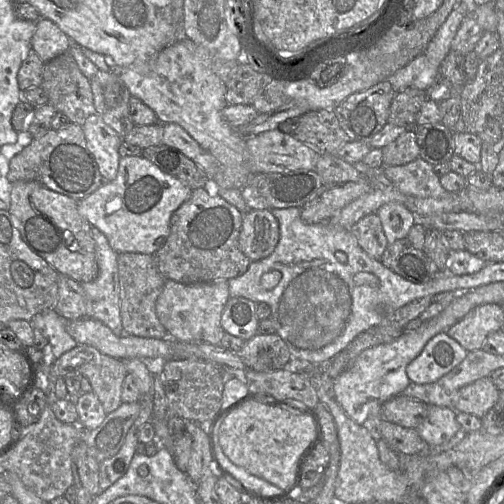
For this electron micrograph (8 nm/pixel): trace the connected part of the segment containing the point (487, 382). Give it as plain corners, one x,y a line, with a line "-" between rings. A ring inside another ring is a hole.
490,377
478,379
460,389
455,398
454,410
483,418
496,404
500,393

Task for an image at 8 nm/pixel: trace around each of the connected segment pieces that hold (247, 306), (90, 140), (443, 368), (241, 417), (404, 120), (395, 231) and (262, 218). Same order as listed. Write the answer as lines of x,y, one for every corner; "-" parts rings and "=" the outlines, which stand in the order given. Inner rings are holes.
243,297
229,298
221,316
222,329
248,341
258,333
257,303
=
97,113
90,115
81,126
87,149
92,153
100,174
106,182
113,181
118,173
121,156
119,148
123,141
=
447,332
431,338
422,352
408,364
406,373
412,383
436,382
467,356
468,351
=
256,401
232,411
219,423
218,429
223,453
246,470
244,474
235,475
237,479
252,493
268,498
279,496
295,485
299,460
314,436
315,426
309,415
=
417,88
398,91
390,106
388,122
407,131
415,131
418,127
417,114
427,99
426,91
=
389,202
376,212
382,222
383,230
389,244
406,238
418,218
406,206
399,202
=
269,209
244,213
238,244
241,252
251,262
270,256
279,238
279,223

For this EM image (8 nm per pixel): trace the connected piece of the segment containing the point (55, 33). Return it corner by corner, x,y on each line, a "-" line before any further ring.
41,17
31,39
32,49
46,63
68,52
73,41
51,20

